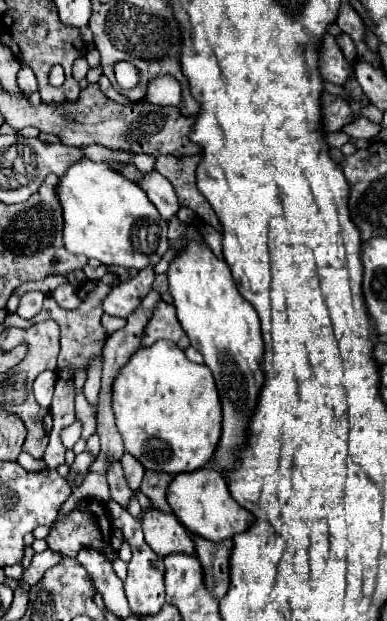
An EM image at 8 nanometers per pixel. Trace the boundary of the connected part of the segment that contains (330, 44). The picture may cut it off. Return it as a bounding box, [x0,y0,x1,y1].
[320,34,354,84]

